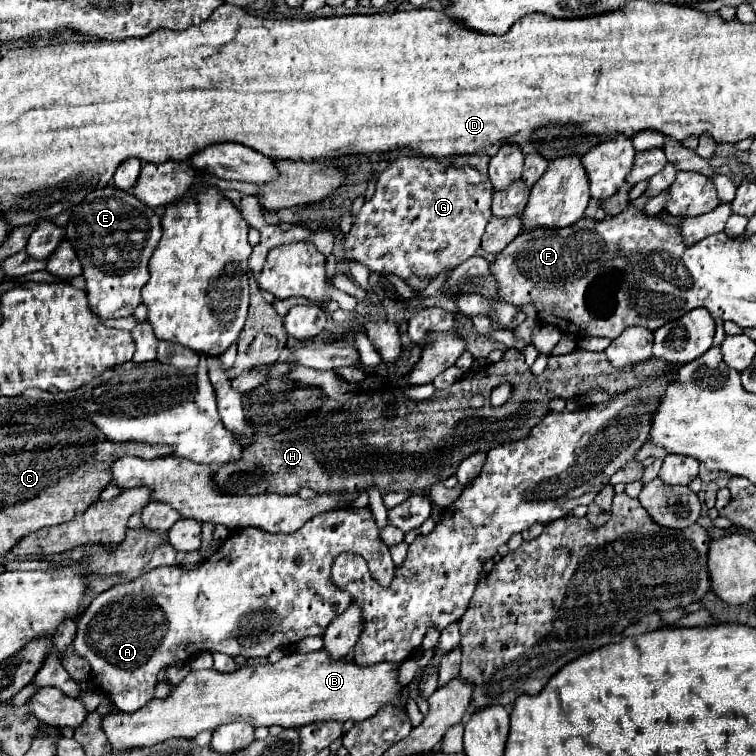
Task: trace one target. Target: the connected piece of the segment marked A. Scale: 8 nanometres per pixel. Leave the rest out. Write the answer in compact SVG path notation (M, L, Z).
M343 508L343 510L337 510L337 512L325 512L325 514L317 514L315 518L311 518L303 528L299 528L297 532L293 534L269 534L261 528L243 528L239 532L235 532L229 540L225 540L225 544L211 556L207 558L205 562L201 562L199 568L195 570L181 570L181 566L165 566L165 568L155 568L155 570L149 570L145 572L141 578L133 580L133 582L121 582L121 584L115 584L111 586L109 590L101 592L87 608L87 612L81 616L81 620L77 622L77 636L73 640L73 646L75 646L75 652L79 656L83 656L89 664L91 664L91 670L93 670L93 682L97 684L97 688L101 692L105 692L117 706L117 710L121 712L135 712L139 710L141 706L145 706L151 698L153 698L153 690L155 690L155 684L157 684L157 674L171 666L171 664L181 664L181 662L187 662L187 658L191 660L195 654L199 652L223 652L223 654L229 654L229 656L243 656L243 658L257 658L257 656L267 656L269 652L273 652L275 648L285 648L285 646L291 646L291 644L297 644L301 638L305 636L321 636L325 634L329 622L339 616L341 612L345 612L345 608L349 608L351 604L351 594L337 588L331 580L331 566L333 566L333 560L341 554L341 552L353 552L353 554L359 554L365 558L367 566L369 566L369 572L373 576L373 580L377 580L381 586L389 586L389 582L393 580L393 574L395 574L395 564L391 560L391 554L389 554L389 548L381 542L379 538L379 528L375 524L375 518L371 514L369 508Z

